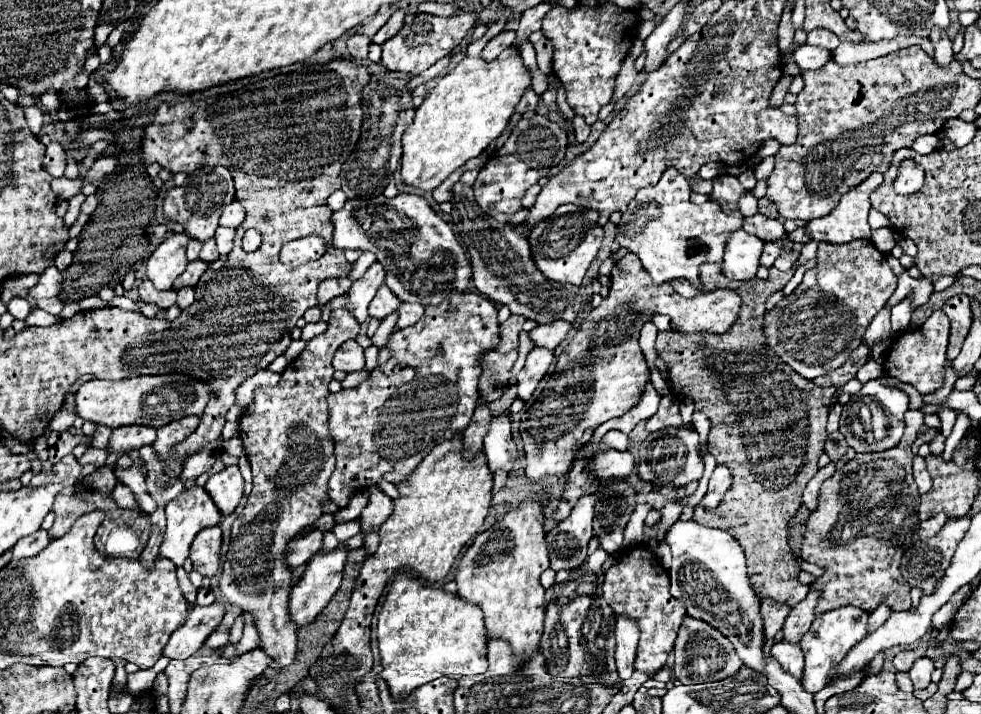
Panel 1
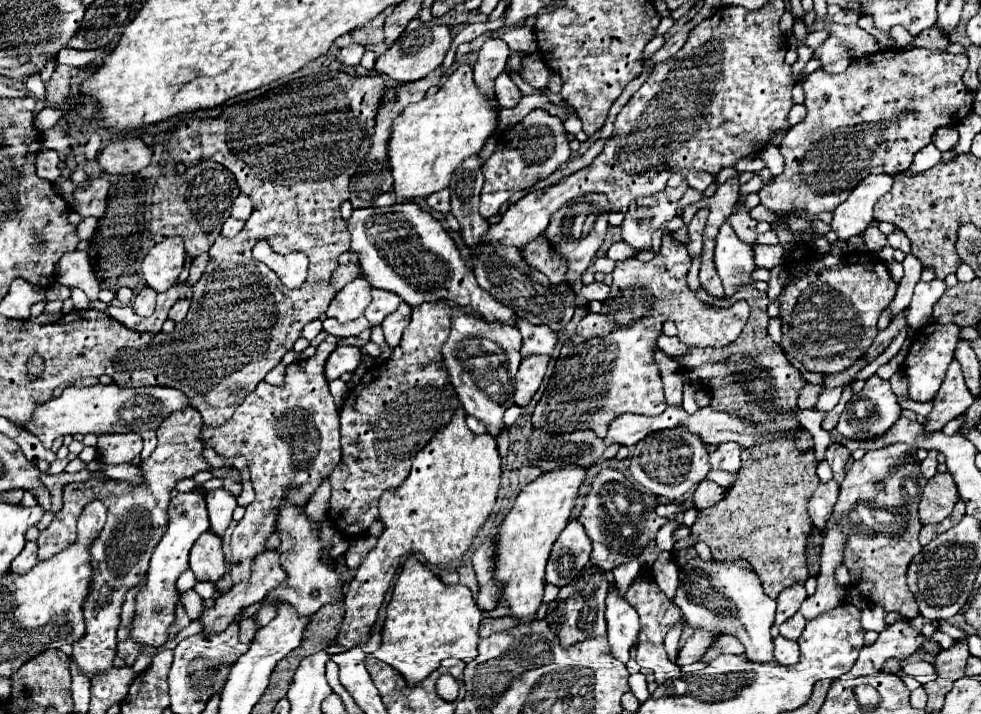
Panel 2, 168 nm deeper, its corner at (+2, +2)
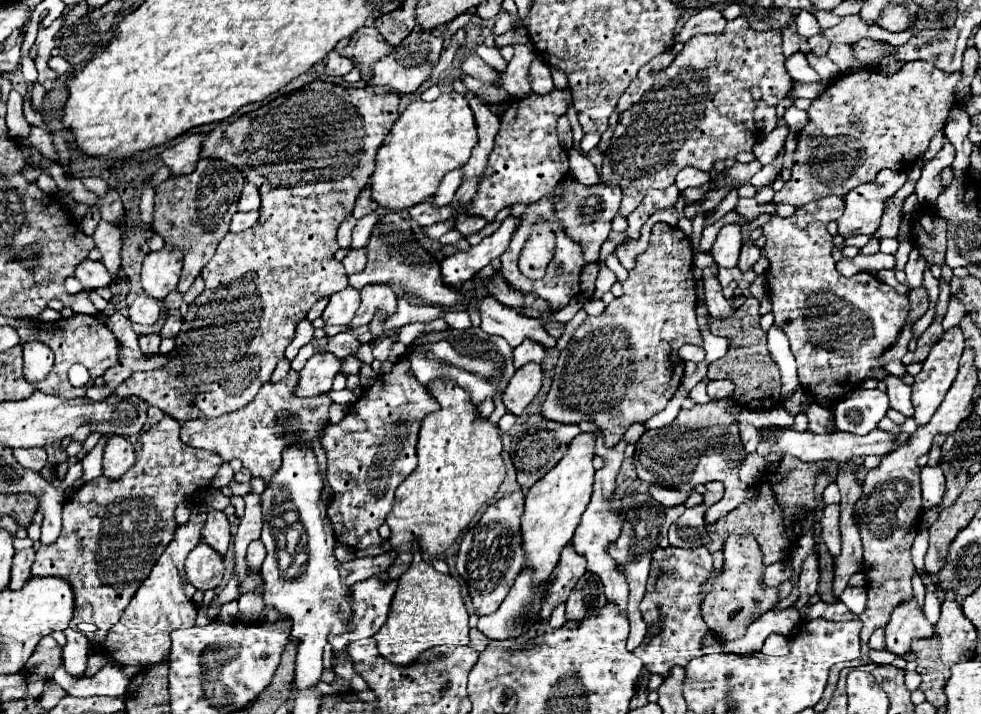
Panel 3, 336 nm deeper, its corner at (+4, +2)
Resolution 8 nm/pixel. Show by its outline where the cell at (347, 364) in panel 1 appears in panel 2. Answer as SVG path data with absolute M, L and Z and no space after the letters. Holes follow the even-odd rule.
M339 345L327 359L325 365L325 377L329 381L339 379L343 373L351 373L357 369L357 365L361 363L361 351L355 345Z

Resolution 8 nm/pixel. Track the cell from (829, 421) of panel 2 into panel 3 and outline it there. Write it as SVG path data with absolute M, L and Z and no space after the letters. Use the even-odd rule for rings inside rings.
M817 403L809 405L805 411L803 411L809 419L809 425L807 425L807 431L815 431L815 433L827 433L827 423L831 419L831 411L825 409L825 407L819 407Z

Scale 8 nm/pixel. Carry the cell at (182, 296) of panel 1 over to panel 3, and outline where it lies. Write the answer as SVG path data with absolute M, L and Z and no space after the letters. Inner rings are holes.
M169 315L169 319L165 321L165 325L163 325L163 329L161 329L159 335L161 337L177 337L179 329L181 329L181 319L175 317L175 315Z

